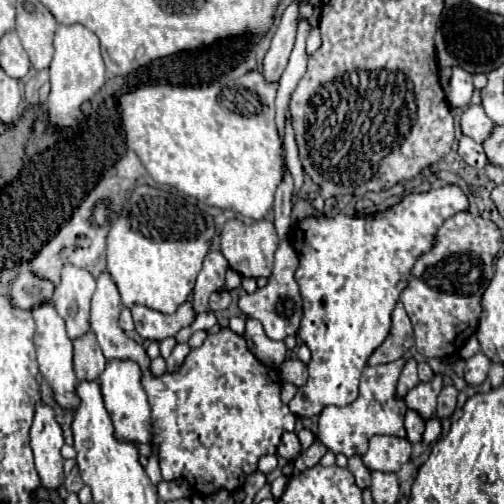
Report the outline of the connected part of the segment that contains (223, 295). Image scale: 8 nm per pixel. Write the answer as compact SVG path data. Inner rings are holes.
M228 291L214 292L209 298L209 308L214 312L227 309L232 302L232 297Z

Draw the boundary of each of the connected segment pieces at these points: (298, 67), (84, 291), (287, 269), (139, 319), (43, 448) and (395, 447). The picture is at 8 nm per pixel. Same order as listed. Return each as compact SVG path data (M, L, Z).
M300 20L300 26L298 26L298 36L296 36L296 46L292 50L292 56L290 56L290 62L280 78L280 88L278 88L278 96L276 96L276 122L278 122L278 128L280 132L284 132L284 112L288 108L288 102L290 102L290 94L294 92L296 84L300 82L300 78L304 76L306 72L306 52L304 52L304 46L306 46L306 38L308 38L308 22L306 20Z
M64 264L62 280L54 292L54 308L66 320L66 330L72 340L90 330L90 300L96 290L96 280L90 272Z
M280 242L276 256L278 256L278 264L272 270L268 284L264 288L258 288L254 294L242 296L238 300L238 306L248 318L256 318L262 322L268 338L284 340L286 336L296 336L302 318L302 298L298 292L298 284L294 280L294 272L298 268L298 254L290 242Z
M184 302L170 316L160 314L160 312L146 308L146 306L134 306L132 316L134 316L136 332L142 336L142 340L150 340L150 342L158 340L160 342L168 336L176 336L178 330L188 328L196 318L196 312L192 308L192 302Z
M38 402L34 422L30 428L30 444L40 482L48 490L58 490L64 484L64 458L60 454L60 448L64 443L62 428L54 420L52 408Z
M374 436L370 440L368 452L362 456L362 462L368 470L398 472L410 460L410 452L412 444L406 438Z

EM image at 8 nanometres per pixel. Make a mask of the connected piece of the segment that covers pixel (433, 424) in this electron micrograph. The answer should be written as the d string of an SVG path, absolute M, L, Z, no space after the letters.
M431 418L426 422L425 431L422 441L426 444L430 444L436 441L442 433L442 425L436 418Z

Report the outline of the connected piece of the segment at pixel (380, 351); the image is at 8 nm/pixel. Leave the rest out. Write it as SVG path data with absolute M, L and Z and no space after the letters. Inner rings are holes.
M398 302L392 312L392 330L388 338L372 352L368 364L378 366L402 358L414 346L414 332L404 306Z

